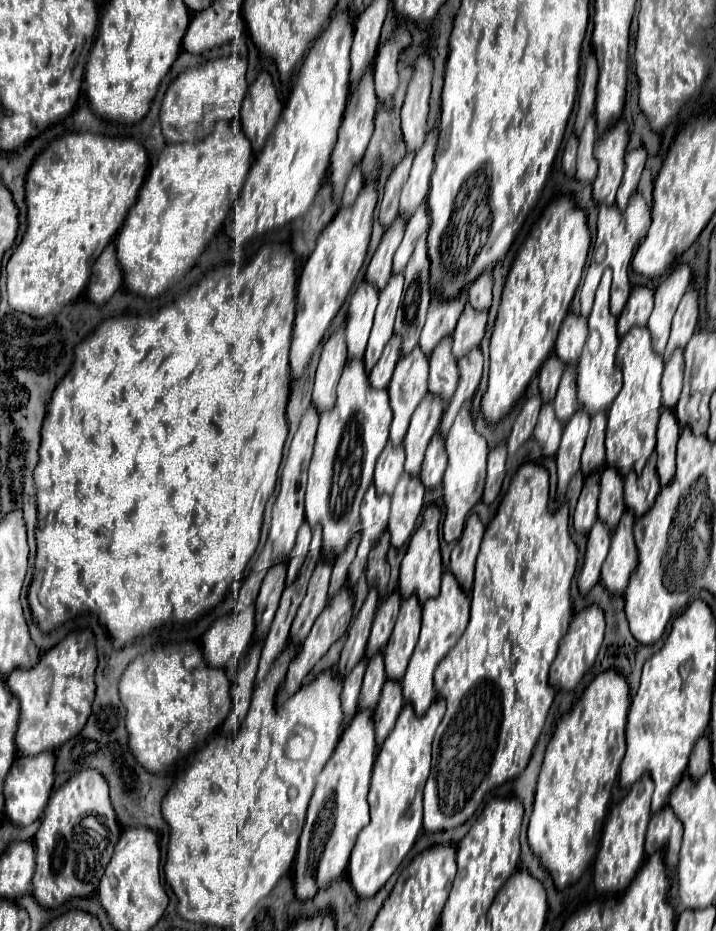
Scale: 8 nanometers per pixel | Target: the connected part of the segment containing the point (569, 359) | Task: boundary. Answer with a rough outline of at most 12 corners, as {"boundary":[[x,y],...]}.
{"boundary":[[569,312],[555,342],[563,364],[577,364],[587,320]]}

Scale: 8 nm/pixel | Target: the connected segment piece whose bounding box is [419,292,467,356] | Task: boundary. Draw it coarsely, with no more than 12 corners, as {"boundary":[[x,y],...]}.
{"boundary":[[467,292],[432,297],[419,346],[431,356],[441,338],[453,334]]}

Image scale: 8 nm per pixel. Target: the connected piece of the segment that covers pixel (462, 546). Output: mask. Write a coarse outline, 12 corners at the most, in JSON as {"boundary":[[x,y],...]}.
{"boundary":[[477,514],[451,552],[451,572],[463,590],[473,588],[473,570],[485,526]]}

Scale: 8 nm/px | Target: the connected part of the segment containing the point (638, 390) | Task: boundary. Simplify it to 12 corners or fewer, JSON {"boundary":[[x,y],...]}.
{"boundary":[[647,328],[617,348],[607,466],[625,476],[655,450],[663,356]]}

